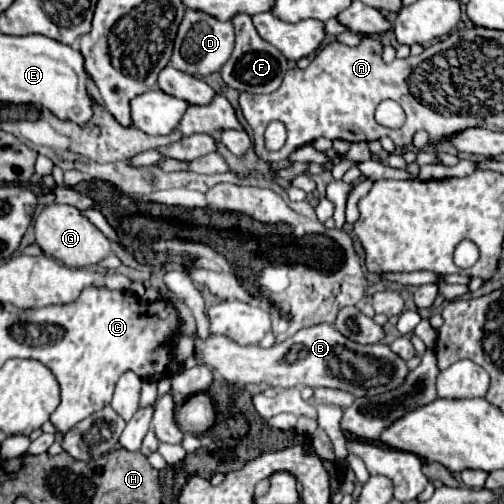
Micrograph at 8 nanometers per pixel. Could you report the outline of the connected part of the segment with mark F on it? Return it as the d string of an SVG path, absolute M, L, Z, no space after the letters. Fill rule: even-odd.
M237 14L231 22L235 28L235 48L231 58L221 68L225 84L239 92L251 92L251 94L267 94L277 90L287 72L287 58L275 46L271 46L259 36L249 14Z

